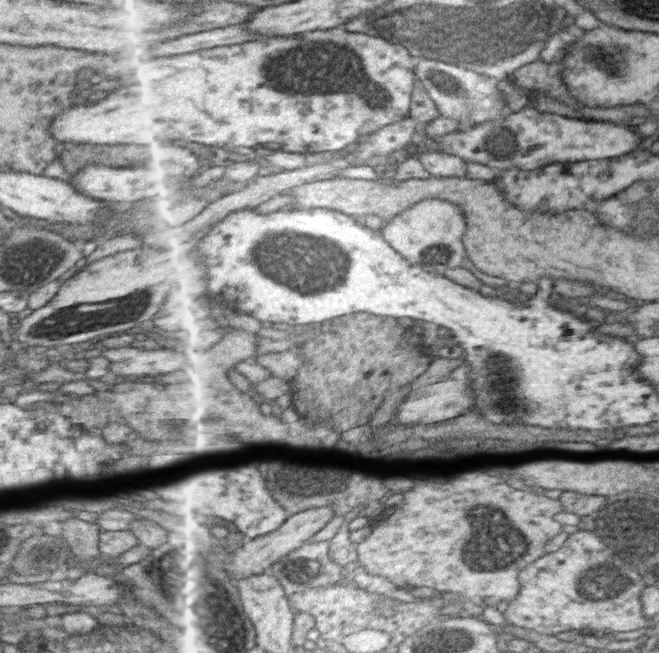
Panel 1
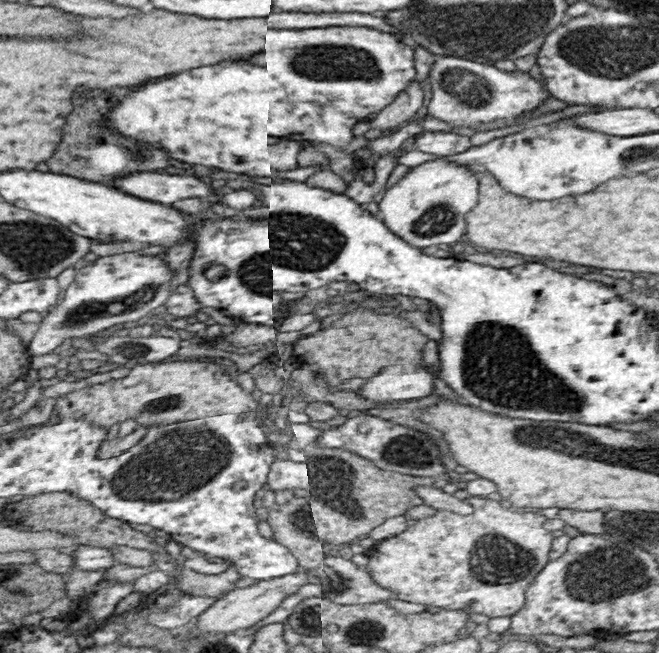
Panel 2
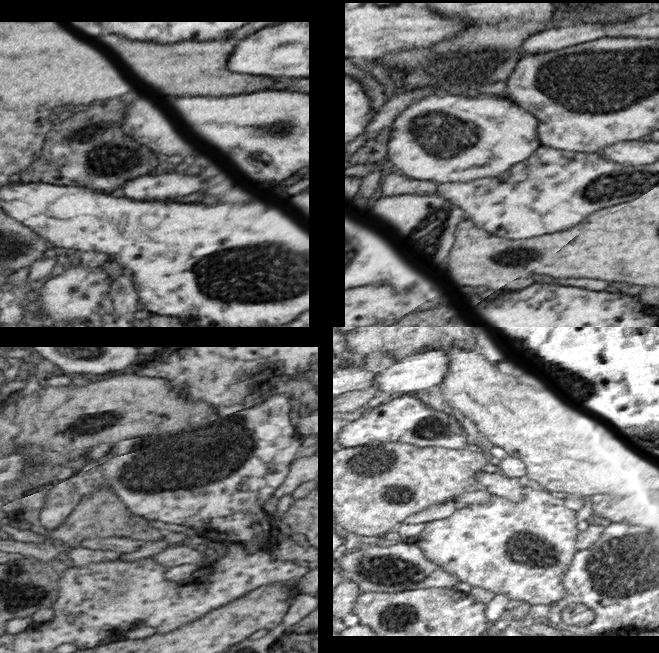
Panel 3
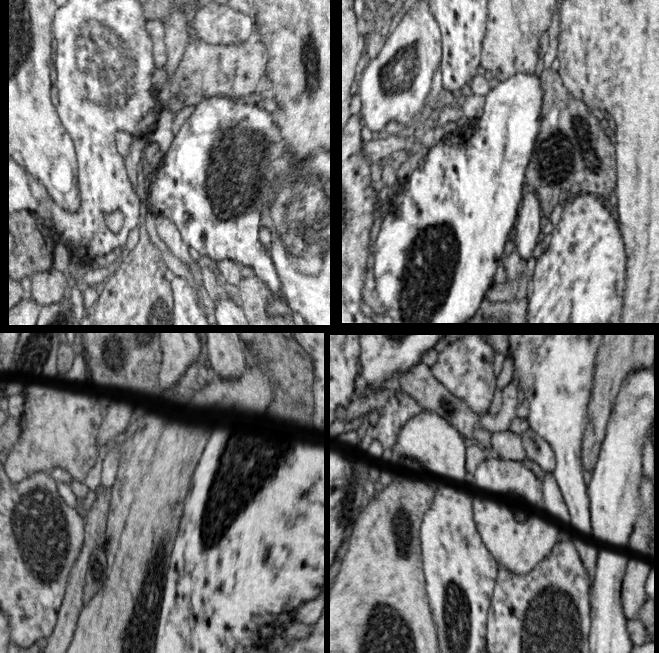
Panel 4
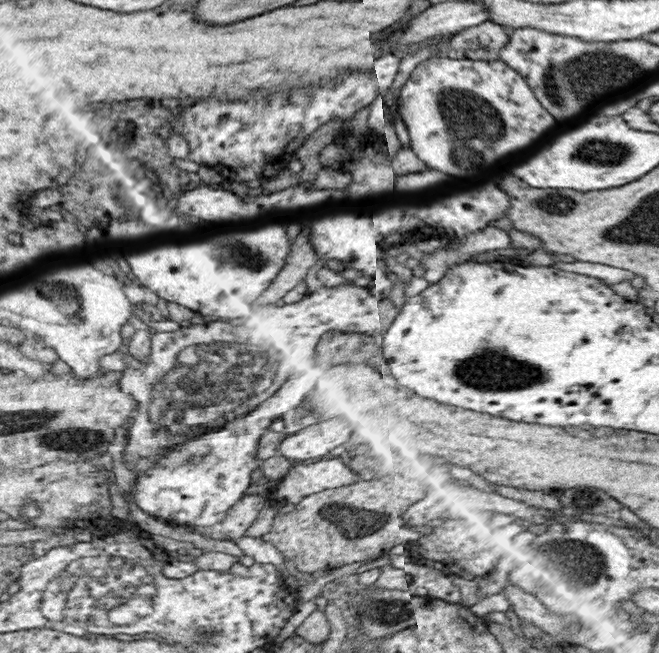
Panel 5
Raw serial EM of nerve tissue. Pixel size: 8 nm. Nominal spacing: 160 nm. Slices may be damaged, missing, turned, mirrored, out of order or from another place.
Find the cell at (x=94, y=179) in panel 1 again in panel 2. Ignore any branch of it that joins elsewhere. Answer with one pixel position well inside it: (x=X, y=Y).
(x=156, y=188)

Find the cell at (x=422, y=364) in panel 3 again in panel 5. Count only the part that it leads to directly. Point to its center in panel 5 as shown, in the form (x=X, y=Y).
(x=319, y=439)

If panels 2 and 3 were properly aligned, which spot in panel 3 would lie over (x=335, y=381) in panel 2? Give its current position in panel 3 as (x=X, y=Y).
(x=385, y=363)

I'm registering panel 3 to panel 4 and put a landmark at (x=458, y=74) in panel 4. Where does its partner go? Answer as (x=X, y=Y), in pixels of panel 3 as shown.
(x=37, y=281)

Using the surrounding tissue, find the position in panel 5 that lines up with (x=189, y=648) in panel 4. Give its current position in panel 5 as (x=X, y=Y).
(x=656, y=384)

